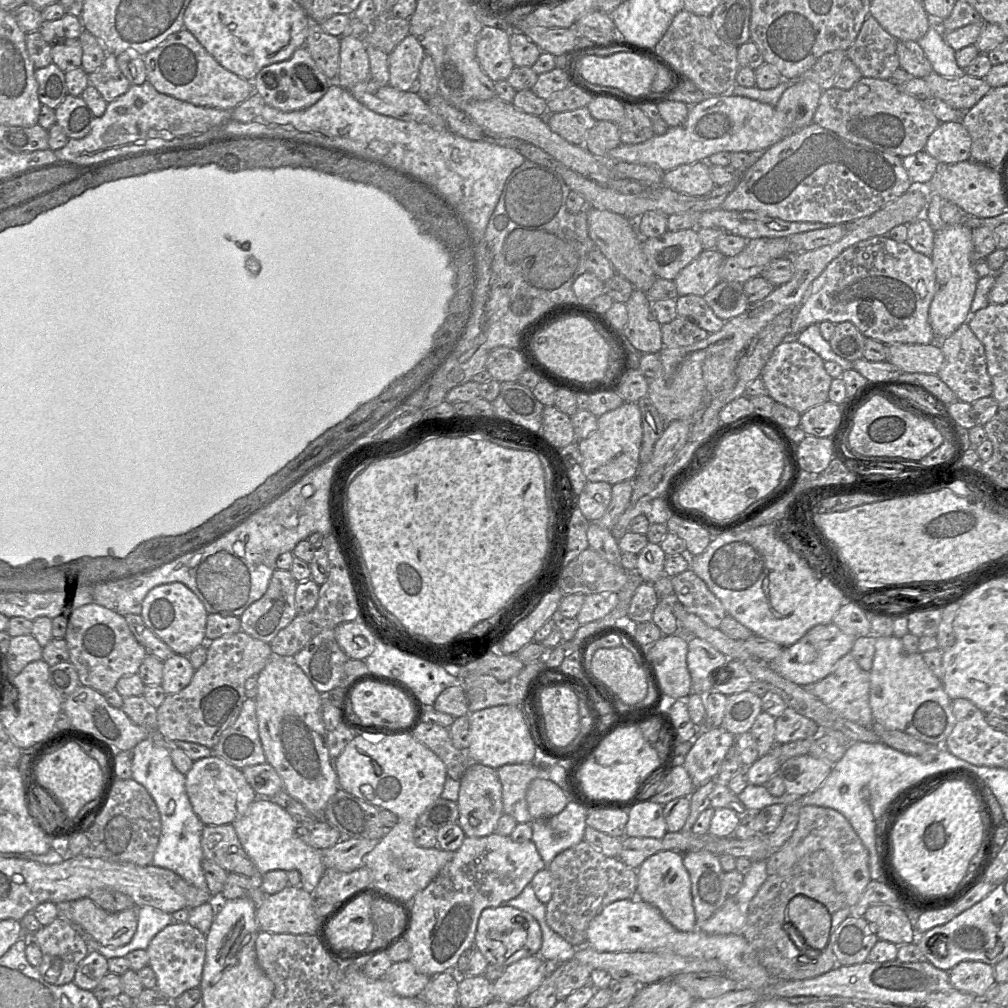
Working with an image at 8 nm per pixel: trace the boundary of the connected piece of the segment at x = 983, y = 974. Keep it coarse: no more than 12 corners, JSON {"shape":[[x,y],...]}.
{"shape":[[965,960],[951,985],[983,998],[996,983],[992,965]]}

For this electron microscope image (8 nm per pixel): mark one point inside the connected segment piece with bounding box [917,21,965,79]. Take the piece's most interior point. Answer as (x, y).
(941, 55)

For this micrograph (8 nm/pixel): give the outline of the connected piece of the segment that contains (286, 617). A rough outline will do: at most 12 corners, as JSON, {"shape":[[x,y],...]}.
{"shape":[[276,569],[241,615],[241,631],[270,643],[297,615],[297,584]]}

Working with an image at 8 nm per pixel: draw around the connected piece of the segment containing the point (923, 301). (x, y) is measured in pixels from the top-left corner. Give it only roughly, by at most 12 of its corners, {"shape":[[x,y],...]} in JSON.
{"shape":[[884,236],[811,283],[791,336],[852,322],[886,345],[929,344],[931,257]]}

